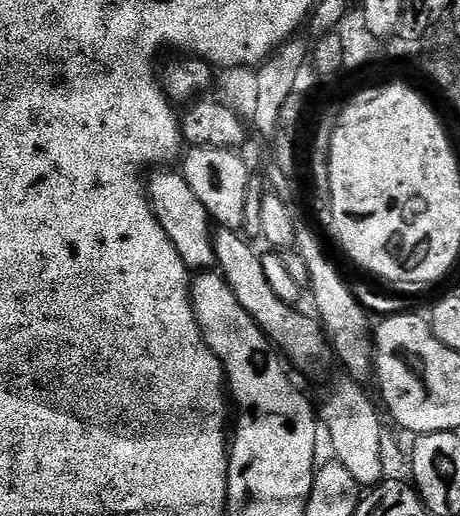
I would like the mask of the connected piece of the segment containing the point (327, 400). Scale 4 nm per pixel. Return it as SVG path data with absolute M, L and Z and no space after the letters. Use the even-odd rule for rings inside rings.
M343 378L343 383L334 383L330 392L320 403L320 415L324 420L324 431L330 434L330 447L334 450L333 458L352 477L356 477L359 488L369 489L375 483L381 483L382 472L382 423L378 420L379 408L365 395L363 388L353 379ZM323 415L323 416L322 416ZM326 418L326 423L325 419Z

